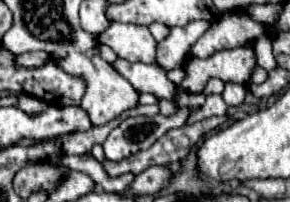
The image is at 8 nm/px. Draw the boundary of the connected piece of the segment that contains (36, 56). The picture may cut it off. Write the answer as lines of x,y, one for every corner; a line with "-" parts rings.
28,52
28,54
20,54
16,58
18,68
40,68
48,62
50,62
50,56
46,52

